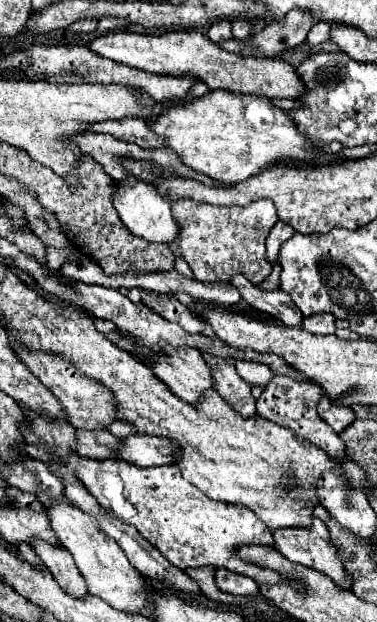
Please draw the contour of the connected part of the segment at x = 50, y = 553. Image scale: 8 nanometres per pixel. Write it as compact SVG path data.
M35 540L33 550L45 562L49 572L57 580L57 584L67 594L71 594L73 598L85 598L85 594L87 594L85 580L83 580L79 568L75 566L75 560L67 548L55 548L43 540Z

